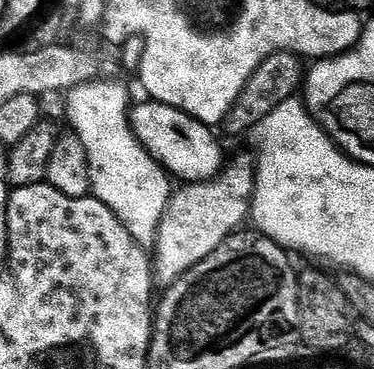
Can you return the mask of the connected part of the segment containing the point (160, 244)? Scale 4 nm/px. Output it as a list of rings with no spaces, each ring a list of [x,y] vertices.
[[[236,157],[233,161],[231,158],[211,181],[184,183],[173,192],[156,232],[154,246],[154,277],[159,284],[161,281],[161,286],[173,285],[183,273],[202,263],[206,255],[237,232],[244,220],[249,220],[255,183],[253,158]]]

